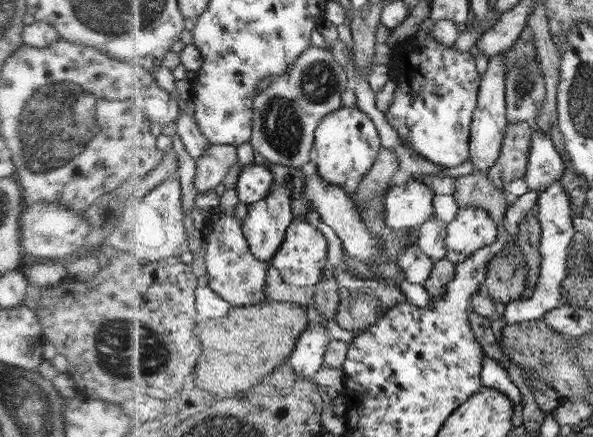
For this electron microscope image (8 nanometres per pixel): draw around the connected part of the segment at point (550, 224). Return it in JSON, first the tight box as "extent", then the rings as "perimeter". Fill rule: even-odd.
{"extent":[504,182,577,326],"perimeter":[[[556,182],[551,185],[545,193],[538,195],[537,209],[539,210],[538,220],[541,225],[541,268],[539,278],[534,287],[534,292],[526,301],[509,302],[504,310],[505,324],[507,326],[521,322],[539,321],[547,311],[561,305],[561,281],[567,276],[567,265],[569,247],[577,234],[574,229],[574,221],[571,209],[571,197],[564,187]]]}

